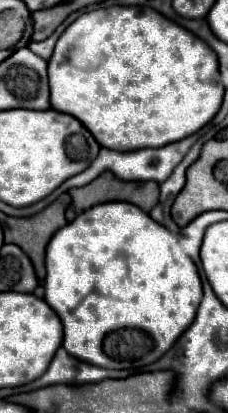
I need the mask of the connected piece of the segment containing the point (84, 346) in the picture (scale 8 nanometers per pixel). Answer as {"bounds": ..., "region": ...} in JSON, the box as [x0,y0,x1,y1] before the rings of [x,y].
{"bounds":[45,201,203,369],"region":[[[113,201],[113,203],[101,203],[95,205],[91,209],[87,209],[85,213],[81,213],[75,221],[71,221],[69,225],[61,227],[53,239],[47,245],[47,257],[45,257],[45,267],[47,267],[47,277],[45,277],[45,301],[53,307],[53,311],[59,315],[65,335],[63,335],[62,347],[65,351],[85,363],[103,367],[103,369],[137,369],[137,367],[145,367],[155,363],[167,349],[171,349],[171,345],[179,339],[179,335],[191,325],[191,321],[195,319],[199,301],[203,297],[203,289],[201,289],[201,279],[197,273],[195,263],[187,257],[187,253],[183,253],[179,241],[175,241],[175,235],[169,233],[163,225],[159,225],[157,221],[153,221],[147,213],[143,213],[137,205],[131,203],[123,203],[123,201]]]}

